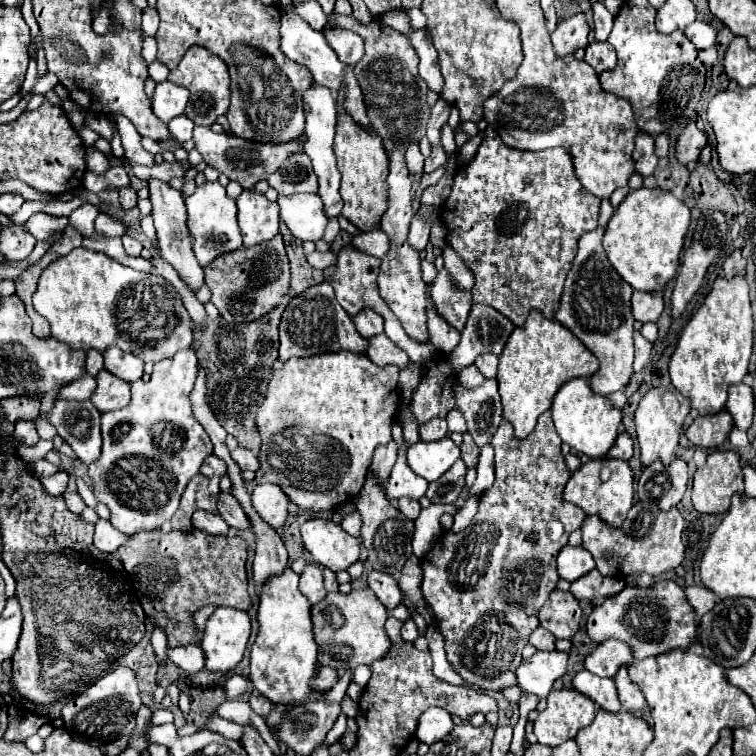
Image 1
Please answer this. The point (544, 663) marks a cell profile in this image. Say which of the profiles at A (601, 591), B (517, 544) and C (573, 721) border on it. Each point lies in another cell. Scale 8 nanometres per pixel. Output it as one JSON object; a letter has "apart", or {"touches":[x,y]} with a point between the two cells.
{"A":"apart","B":{"touches":[516,674]},"C":{"touches":[549,693]}}

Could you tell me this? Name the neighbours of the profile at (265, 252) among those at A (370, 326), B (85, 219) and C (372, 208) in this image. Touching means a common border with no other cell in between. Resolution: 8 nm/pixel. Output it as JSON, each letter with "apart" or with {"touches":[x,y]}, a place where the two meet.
{"A":"apart","B":"apart","C":"apart"}

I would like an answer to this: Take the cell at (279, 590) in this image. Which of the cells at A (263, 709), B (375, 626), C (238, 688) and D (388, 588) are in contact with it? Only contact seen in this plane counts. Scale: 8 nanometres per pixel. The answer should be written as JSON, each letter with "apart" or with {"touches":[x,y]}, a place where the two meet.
{"A":{"touches":[264,696]},"B":{"touches":[314,636]},"C":{"touches":[250,682]},"D":"apart"}

